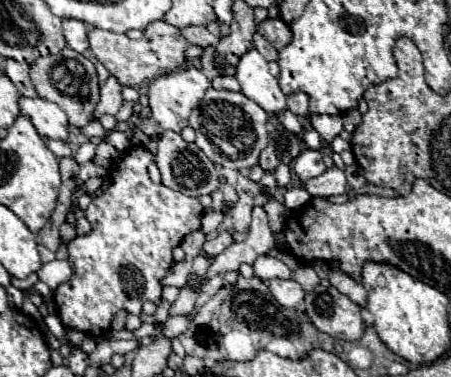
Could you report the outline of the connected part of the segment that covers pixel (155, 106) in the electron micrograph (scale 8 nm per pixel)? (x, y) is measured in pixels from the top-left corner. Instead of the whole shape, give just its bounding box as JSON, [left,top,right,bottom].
[140,68,210,136]

